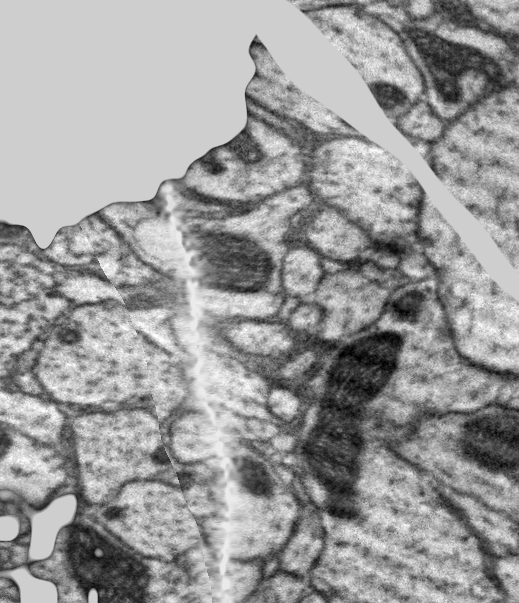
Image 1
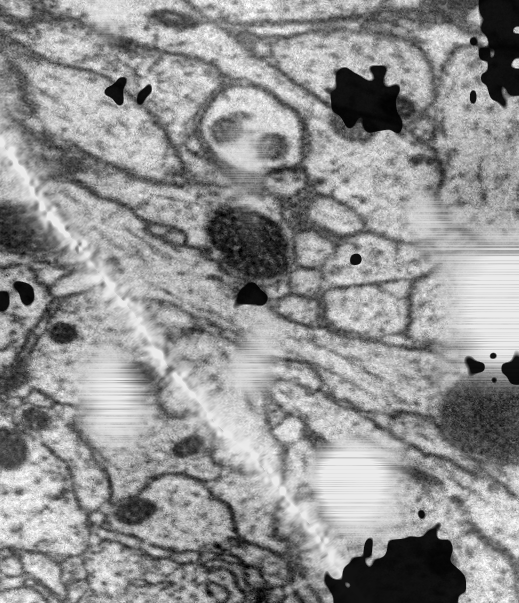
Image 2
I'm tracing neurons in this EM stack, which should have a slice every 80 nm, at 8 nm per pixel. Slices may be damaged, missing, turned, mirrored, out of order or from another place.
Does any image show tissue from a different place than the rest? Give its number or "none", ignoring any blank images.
none

